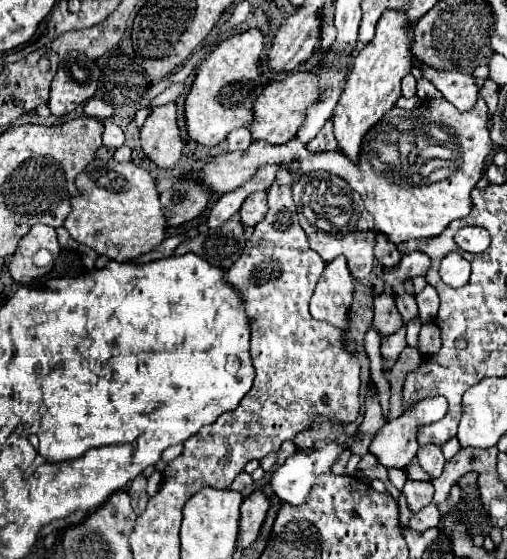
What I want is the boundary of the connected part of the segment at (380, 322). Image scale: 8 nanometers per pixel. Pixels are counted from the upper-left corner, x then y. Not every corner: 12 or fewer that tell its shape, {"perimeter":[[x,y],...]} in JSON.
{"perimeter":[[391,292],[375,296],[373,328],[381,338],[403,326]]}

